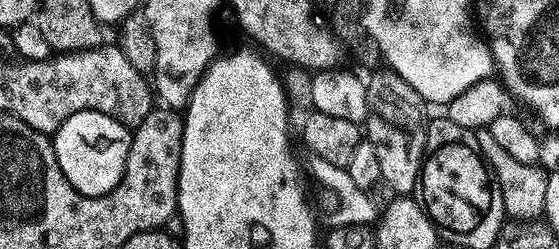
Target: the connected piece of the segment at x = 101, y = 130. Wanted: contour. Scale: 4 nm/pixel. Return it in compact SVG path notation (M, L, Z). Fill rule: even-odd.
M94 110L70 114L66 122L51 137L58 166L66 174L66 182L74 186L83 196L104 196L113 192L124 177L124 167L128 151L134 136L129 125L118 122L113 116L107 116Z

